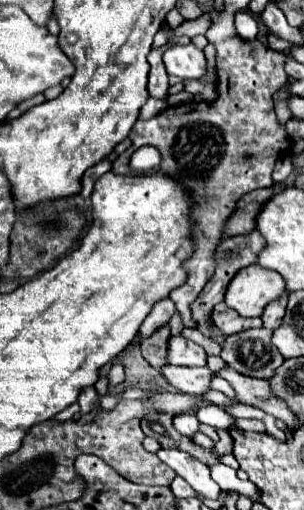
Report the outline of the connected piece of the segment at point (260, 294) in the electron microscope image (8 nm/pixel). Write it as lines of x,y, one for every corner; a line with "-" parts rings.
253,263
233,277
225,303
243,317
261,317
263,309
285,291
285,281
277,271

